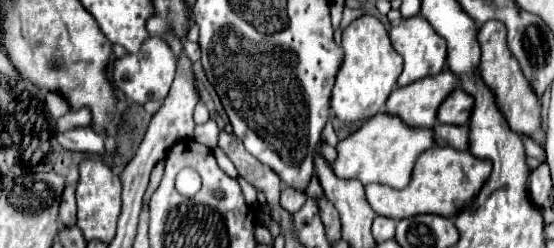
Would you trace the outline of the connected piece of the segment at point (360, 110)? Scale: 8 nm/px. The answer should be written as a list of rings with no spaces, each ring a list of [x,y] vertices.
[[[374,16],[356,18],[342,32],[342,50],[344,50],[344,60],[336,76],[330,108],[336,118],[350,124],[372,118],[374,114],[384,110],[384,104],[400,76],[402,58],[392,48],[384,24]]]

